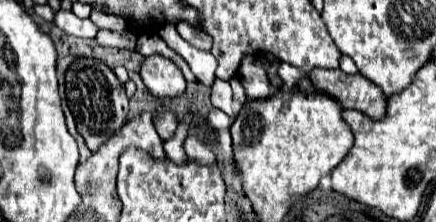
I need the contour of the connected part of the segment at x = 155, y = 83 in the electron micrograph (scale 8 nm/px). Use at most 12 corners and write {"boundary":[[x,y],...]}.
{"boundary":[[162,55],[146,57],[140,77],[156,97],[180,97],[182,71]]}

